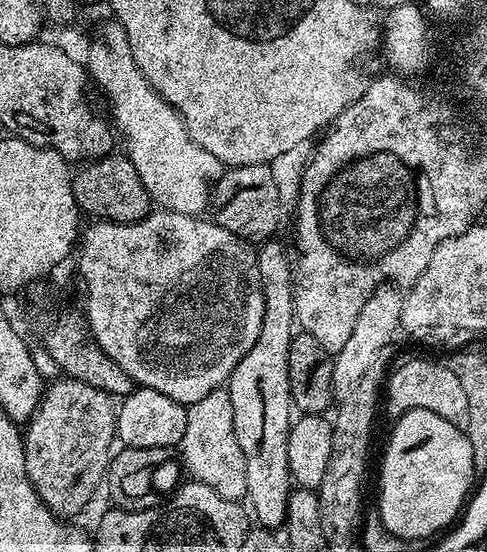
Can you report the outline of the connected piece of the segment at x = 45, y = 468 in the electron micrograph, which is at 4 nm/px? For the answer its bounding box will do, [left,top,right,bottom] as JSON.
[23,377,118,517]

